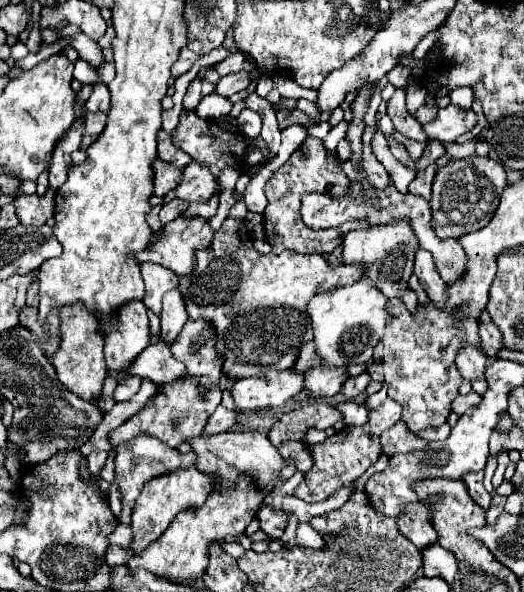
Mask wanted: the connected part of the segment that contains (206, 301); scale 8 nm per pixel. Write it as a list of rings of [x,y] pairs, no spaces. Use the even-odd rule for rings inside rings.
[[[226,218],[220,230],[214,234],[212,244],[206,250],[196,252],[196,268],[190,276],[180,278],[180,292],[186,302],[186,310],[192,320],[204,318],[210,320],[218,334],[216,350],[224,356],[222,372],[230,378],[248,378],[262,376],[266,370],[288,370],[296,364],[296,356],[300,354],[302,344],[312,340],[312,328],[308,320],[306,306],[320,288],[344,286],[360,280],[364,276],[362,264],[340,264],[330,266],[322,254],[298,254],[292,250],[284,250],[282,254],[260,254],[252,238],[246,230],[244,220]]]

